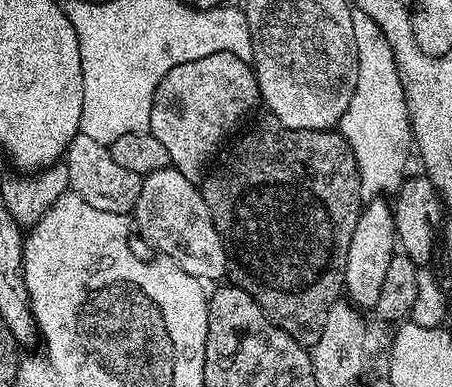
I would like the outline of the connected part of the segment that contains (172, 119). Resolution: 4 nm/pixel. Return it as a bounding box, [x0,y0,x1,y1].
[148,53,260,184]

